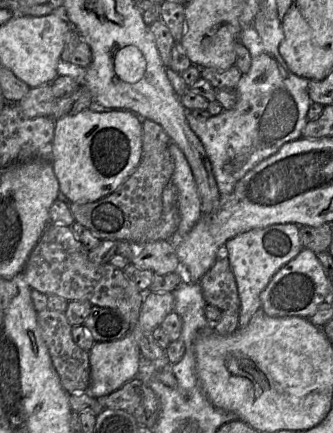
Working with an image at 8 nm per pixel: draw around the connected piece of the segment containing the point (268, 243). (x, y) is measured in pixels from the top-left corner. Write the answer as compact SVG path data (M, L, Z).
M287 223L256 228L231 238L226 242L224 248L237 282L241 302L238 328L244 328L261 308L260 294L271 278L304 248L299 226Z

